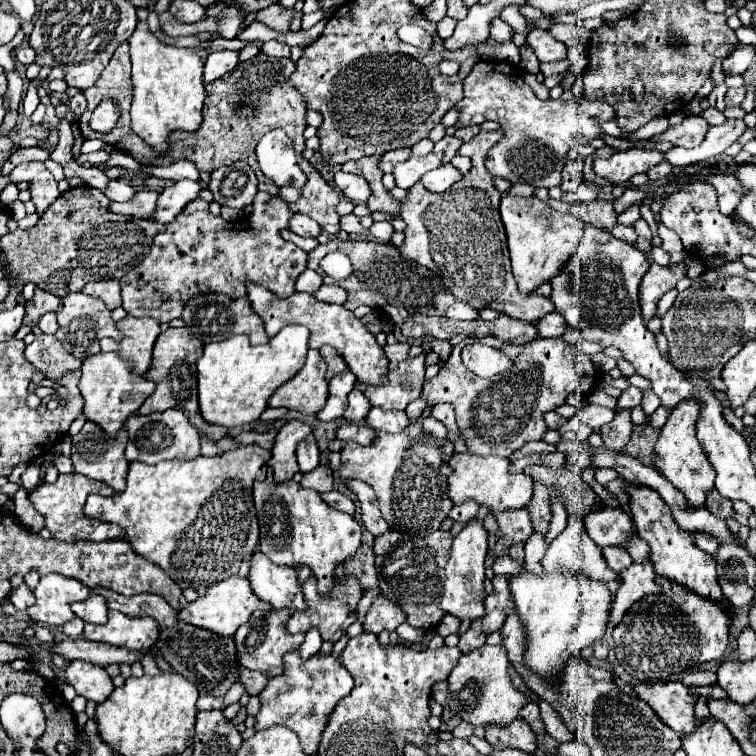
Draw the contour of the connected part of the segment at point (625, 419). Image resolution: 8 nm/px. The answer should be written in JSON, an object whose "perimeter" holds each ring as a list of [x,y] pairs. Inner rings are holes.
{"perimeter":[[[621,409],[621,411],[615,411],[613,421],[609,421],[607,425],[603,425],[603,427],[599,429],[599,435],[603,435],[603,445],[605,445],[605,449],[619,451],[619,449],[623,449],[623,445],[629,441],[631,431],[633,431],[631,411],[629,411],[629,409]]]}

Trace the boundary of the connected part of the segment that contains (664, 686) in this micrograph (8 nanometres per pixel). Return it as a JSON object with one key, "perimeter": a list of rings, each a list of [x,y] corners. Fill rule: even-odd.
{"perimeter":[[[665,681],[665,683],[639,683],[633,691],[645,699],[653,711],[681,737],[689,735],[695,727],[693,707],[697,703],[697,695],[689,691],[681,681]]]}

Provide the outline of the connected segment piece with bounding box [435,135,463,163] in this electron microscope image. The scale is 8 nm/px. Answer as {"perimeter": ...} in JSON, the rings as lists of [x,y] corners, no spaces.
{"perimeter":[[[445,135],[441,141],[435,143],[435,151],[443,151],[443,161],[451,161],[455,155],[457,155],[457,149],[463,145],[463,141],[455,135]]]}

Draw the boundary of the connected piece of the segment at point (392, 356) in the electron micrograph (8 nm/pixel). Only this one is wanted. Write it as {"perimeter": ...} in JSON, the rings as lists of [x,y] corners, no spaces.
{"perimeter":[[[395,343],[395,345],[385,345],[383,347],[387,359],[389,359],[389,369],[397,367],[403,359],[407,359],[407,351],[409,351],[409,345],[407,343]]]}

